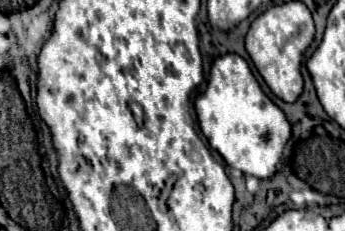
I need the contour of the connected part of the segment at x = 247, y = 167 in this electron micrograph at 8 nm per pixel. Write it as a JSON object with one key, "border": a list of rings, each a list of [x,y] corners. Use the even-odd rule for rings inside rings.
{"border":[[[227,53],[213,61],[207,87],[195,99],[195,111],[203,135],[209,145],[221,153],[225,163],[259,179],[275,173],[283,143],[287,143],[287,135],[291,135],[291,125],[283,111],[261,91],[243,57]]]}

